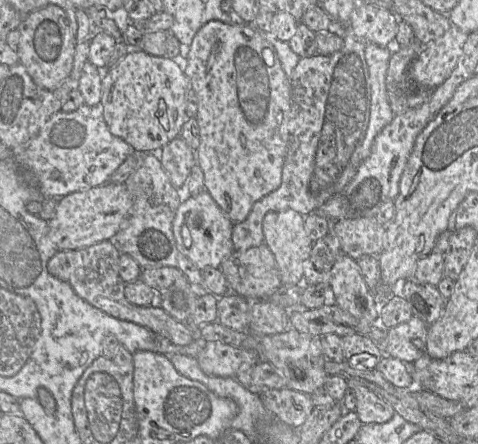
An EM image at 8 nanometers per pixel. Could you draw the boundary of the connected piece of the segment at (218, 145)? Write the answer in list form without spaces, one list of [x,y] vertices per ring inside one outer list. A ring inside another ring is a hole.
[[[211,20],[205,23],[195,34],[186,58],[187,67],[184,73],[189,79],[189,89],[191,88],[196,94],[198,107],[195,118],[200,131],[200,145],[196,150],[196,163],[201,167],[204,174],[204,190],[212,196],[222,212],[233,223],[244,221],[257,201],[280,187],[282,168],[288,146],[288,121],[291,108],[290,79],[281,66],[274,46],[265,39],[263,33],[252,23],[227,24],[219,20]],[[241,135],[246,137],[246,142],[241,142]]]

